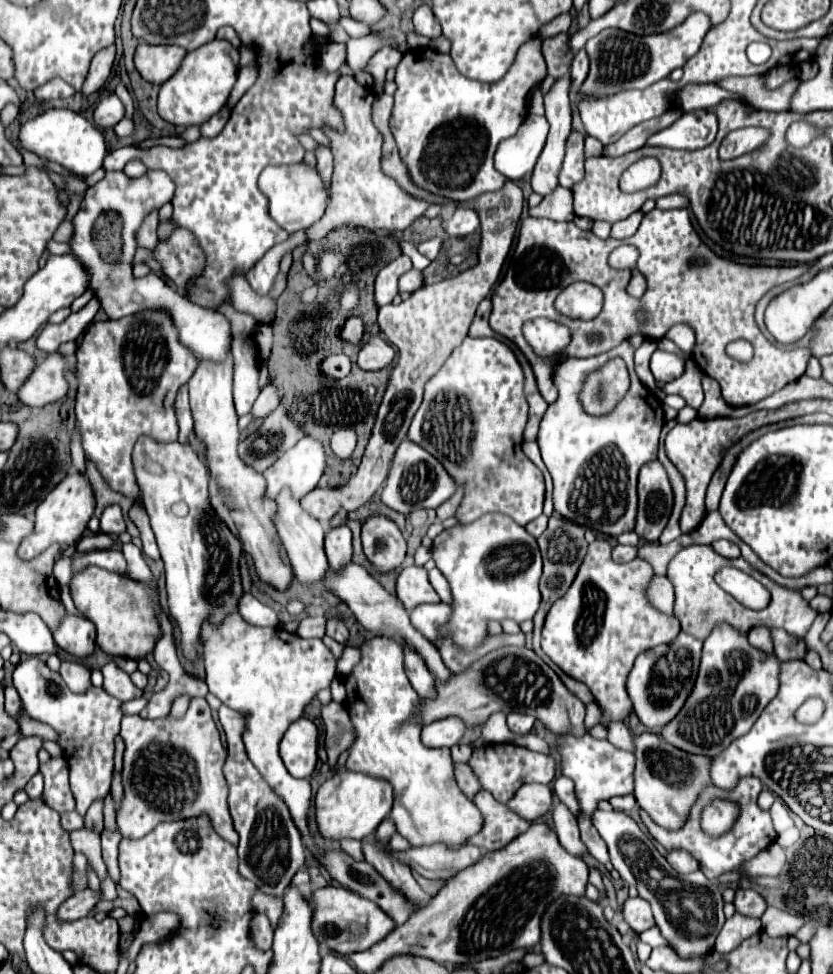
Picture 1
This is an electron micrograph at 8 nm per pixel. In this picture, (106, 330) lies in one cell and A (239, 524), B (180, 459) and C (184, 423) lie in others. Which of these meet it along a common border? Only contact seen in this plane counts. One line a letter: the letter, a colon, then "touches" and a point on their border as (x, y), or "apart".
A: touches (193, 372)
B: touches (132, 455)
C: touches (174, 410)

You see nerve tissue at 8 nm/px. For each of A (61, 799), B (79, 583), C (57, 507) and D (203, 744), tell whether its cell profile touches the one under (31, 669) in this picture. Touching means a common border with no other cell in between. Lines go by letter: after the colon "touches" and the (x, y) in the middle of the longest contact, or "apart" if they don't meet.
A: touches (68, 781)
B: apart
C: apart
D: touches (120, 725)

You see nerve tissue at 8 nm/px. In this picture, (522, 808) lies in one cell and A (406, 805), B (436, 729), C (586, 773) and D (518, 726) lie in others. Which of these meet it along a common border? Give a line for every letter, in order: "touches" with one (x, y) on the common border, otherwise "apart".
A: apart
B: apart
C: apart
D: apart

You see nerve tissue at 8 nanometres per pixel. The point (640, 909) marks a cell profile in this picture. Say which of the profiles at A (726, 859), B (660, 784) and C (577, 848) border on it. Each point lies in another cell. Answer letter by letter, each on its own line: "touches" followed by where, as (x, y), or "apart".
A: apart
B: apart
C: apart

